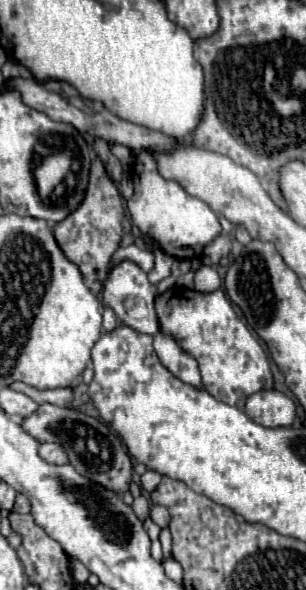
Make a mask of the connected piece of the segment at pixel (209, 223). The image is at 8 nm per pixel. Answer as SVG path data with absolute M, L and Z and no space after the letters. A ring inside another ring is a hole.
M138 152L132 164L132 182L134 196L128 200L128 212L132 224L140 228L142 234L150 236L166 254L174 258L194 258L198 248L210 244L220 232L218 216L210 210L210 206L194 196L188 196L176 182L164 180L150 152ZM194 248L194 250L192 250Z

